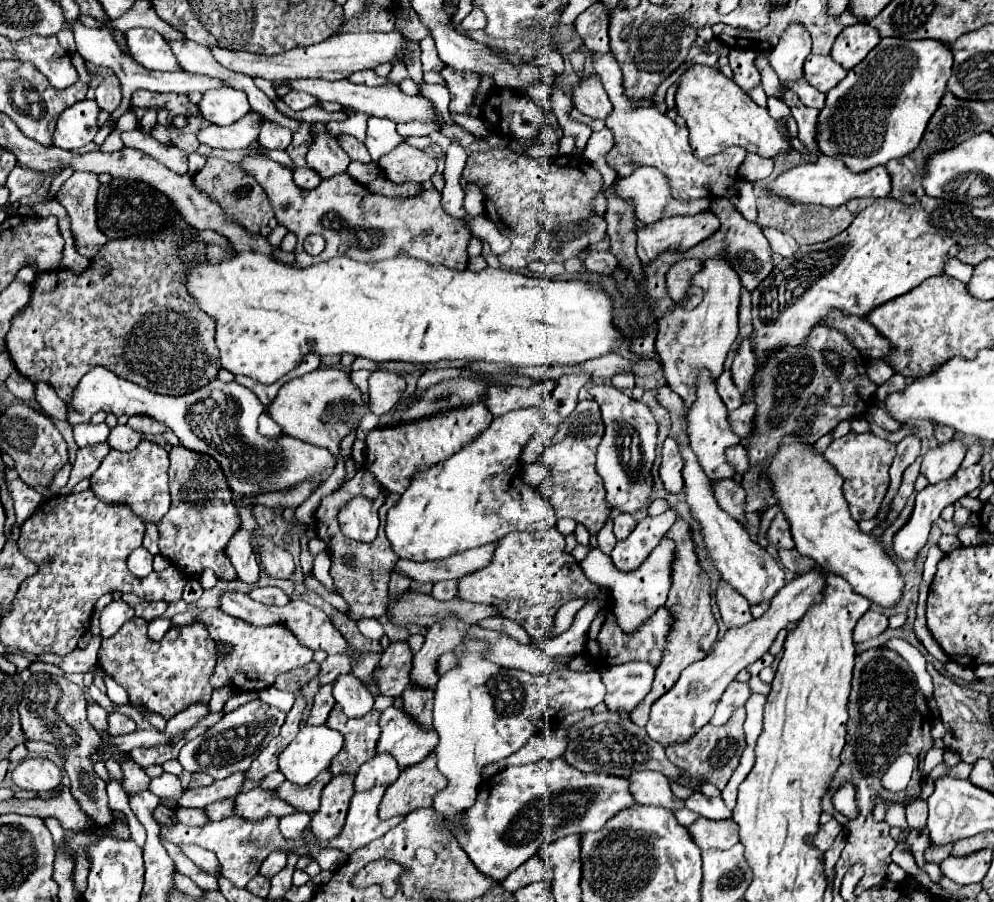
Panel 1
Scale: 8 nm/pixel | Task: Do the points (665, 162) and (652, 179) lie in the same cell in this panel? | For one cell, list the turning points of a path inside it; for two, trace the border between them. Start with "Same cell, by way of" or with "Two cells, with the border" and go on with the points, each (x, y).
Two cells, with the border (619, 178), (631, 176), (638, 168), (651, 166), (657, 168), (667, 178), (668, 186), (671, 186), (671, 193), (676, 200), (691, 202), (711, 198)

